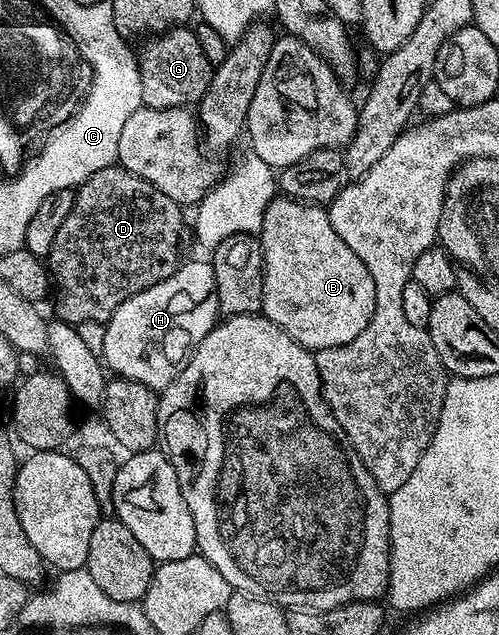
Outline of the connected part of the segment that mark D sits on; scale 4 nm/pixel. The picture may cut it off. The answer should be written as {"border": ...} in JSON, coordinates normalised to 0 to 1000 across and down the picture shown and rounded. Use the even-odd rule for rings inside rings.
{"border":[[[226,258],[204,265],[204,271],[188,271],[188,277],[180,277],[152,299],[148,328],[140,328],[140,340],[132,340],[132,348],[124,353],[124,359],[116,359],[116,372],[108,372],[108,391],[100,391],[92,408],[96,430],[102,443],[108,446],[108,469],[112,463],[110,499],[118,506],[136,507],[154,517],[166,515],[166,507],[212,510],[220,504],[220,498],[236,485],[236,479],[261,472],[261,466],[269,466],[309,447],[333,441],[365,417],[361,392],[369,387],[369,337],[371,332],[355,318],[341,315],[341,309],[329,307],[327,302],[317,302],[317,296],[309,296],[309,290],[269,277],[269,271],[261,271],[251,261]]]}

